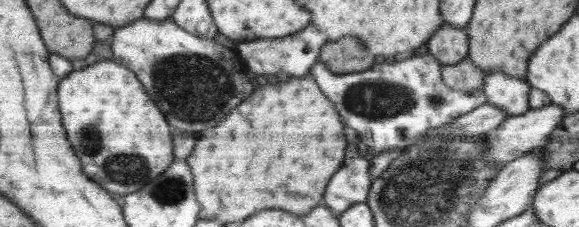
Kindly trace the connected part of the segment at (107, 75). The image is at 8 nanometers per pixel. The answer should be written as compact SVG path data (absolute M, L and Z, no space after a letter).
M114 59L102 60L92 66L87 65L82 70L72 70L60 81L57 97L62 101L62 117L66 117L64 125L66 133L70 133L68 141L74 141L72 145L74 149L78 149L78 157L82 157L86 173L90 173L90 177L94 177L98 185L102 185L114 196L125 196L142 189L170 166L174 160L173 135L170 133L174 133L174 130L170 129L156 103L150 101L133 71Z

